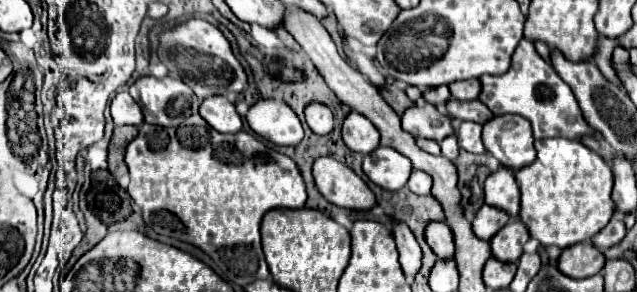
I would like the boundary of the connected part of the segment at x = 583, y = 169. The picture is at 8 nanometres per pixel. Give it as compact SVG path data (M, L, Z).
M542 139L534 147L538 151L536 161L516 171L522 191L520 219L530 229L530 235L544 247L556 245L560 249L592 239L616 211L610 165L596 151L572 139Z

